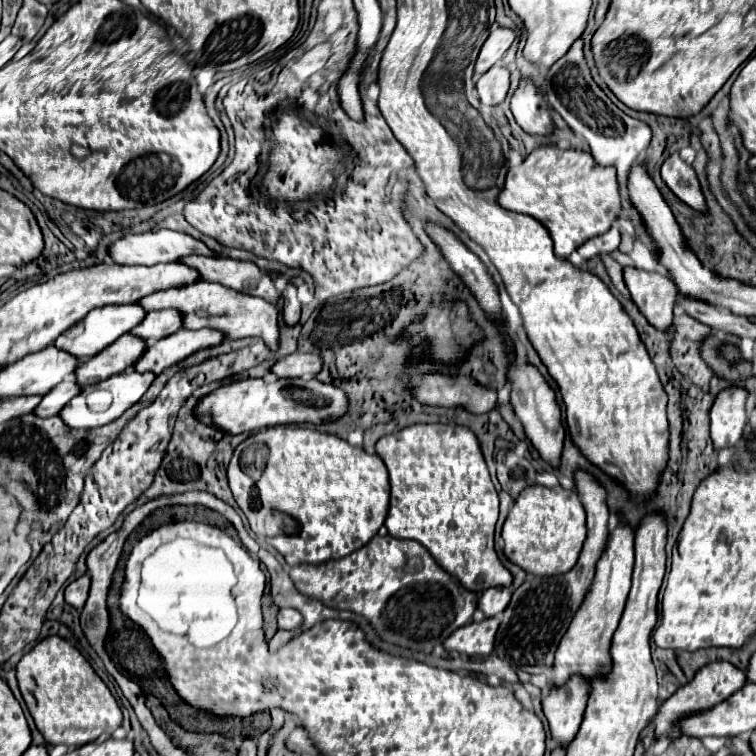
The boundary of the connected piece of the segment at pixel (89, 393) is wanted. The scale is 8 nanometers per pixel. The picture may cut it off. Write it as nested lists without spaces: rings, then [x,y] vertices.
[[[125,370],[123,374],[115,374],[113,378],[107,378],[105,382],[97,382],[93,386],[85,386],[81,390],[81,394],[77,394],[77,398],[69,400],[59,416],[63,418],[65,426],[69,428],[77,428],[77,430],[91,430],[91,428],[99,428],[105,426],[109,422],[113,422],[115,418],[119,418],[127,408],[131,408],[135,402],[139,402],[139,398],[147,392],[149,384],[153,382],[155,374],[153,372],[135,372],[135,370]]]

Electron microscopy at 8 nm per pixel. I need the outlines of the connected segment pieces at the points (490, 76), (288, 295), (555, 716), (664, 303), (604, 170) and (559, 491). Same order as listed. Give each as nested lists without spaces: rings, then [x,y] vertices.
[[[503,62],[493,64],[479,80],[477,80],[477,92],[479,100],[485,106],[501,104],[509,92],[509,70],[503,66]]]
[[[289,284],[283,290],[283,298],[285,298],[285,306],[283,306],[283,322],[287,326],[295,326],[299,324],[299,316],[301,316],[301,304],[297,300],[297,290],[293,284]]]
[[[573,676],[567,686],[563,688],[551,688],[547,698],[543,700],[543,712],[549,720],[551,738],[567,748],[569,742],[577,736],[577,730],[581,726],[581,718],[585,714],[589,698],[589,686],[583,678]]]
[[[623,268],[623,280],[631,292],[633,302],[639,312],[659,330],[665,330],[673,324],[673,306],[677,300],[677,286],[659,274],[639,268]]]
[[[541,146],[519,166],[509,168],[497,200],[505,210],[539,220],[555,242],[557,258],[563,260],[569,260],[571,252],[589,238],[605,234],[621,214],[621,194],[615,170],[597,164],[589,152],[559,150],[557,146]]]
[[[561,484],[547,488],[547,486],[527,486],[519,498],[515,500],[505,524],[503,524],[503,540],[505,540],[505,556],[521,566],[525,572],[531,572],[535,576],[557,576],[569,572],[581,552],[583,540],[585,540],[585,510],[581,506],[581,500],[575,490],[565,490]]]

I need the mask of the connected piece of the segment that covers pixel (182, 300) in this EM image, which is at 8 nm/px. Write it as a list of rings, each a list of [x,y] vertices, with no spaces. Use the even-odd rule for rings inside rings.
[[[193,282],[193,286],[181,286],[181,290],[159,290],[157,294],[149,294],[137,302],[139,306],[145,306],[145,310],[163,310],[163,308],[175,308],[179,310],[183,318],[183,328],[187,330],[201,330],[201,328],[213,328],[221,330],[225,338],[247,338],[247,336],[259,336],[265,340],[265,344],[271,350],[277,350],[279,344],[279,326],[277,326],[277,308],[271,302],[265,302],[263,298],[249,296],[237,290],[231,290],[221,284],[213,282]]]

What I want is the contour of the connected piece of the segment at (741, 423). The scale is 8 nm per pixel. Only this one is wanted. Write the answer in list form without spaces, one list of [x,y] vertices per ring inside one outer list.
[[[727,388],[717,394],[711,408],[711,438],[715,450],[733,448],[741,440],[747,424],[745,400],[747,392],[743,388]]]

